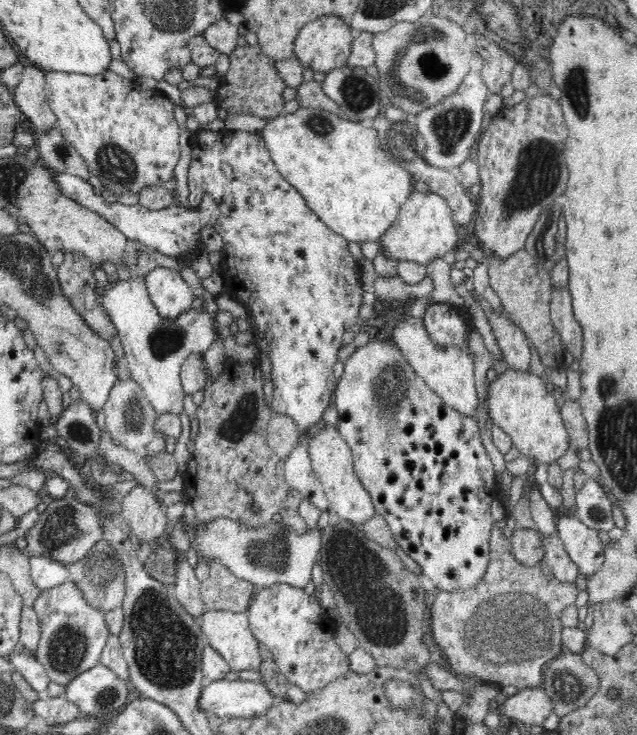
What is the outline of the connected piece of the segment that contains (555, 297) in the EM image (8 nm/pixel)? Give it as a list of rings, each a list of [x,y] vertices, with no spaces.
[[[554,286],[550,292],[550,319],[560,335],[563,348],[568,350],[574,358],[582,356],[582,325],[574,318],[572,310],[572,295],[567,287]]]

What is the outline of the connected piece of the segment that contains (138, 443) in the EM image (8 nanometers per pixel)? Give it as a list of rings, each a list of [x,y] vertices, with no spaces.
[[[118,380],[109,392],[108,400],[101,409],[100,420],[107,434],[113,440],[130,450],[142,451],[154,436],[154,424],[157,416],[154,407],[148,404],[143,388],[134,380]]]

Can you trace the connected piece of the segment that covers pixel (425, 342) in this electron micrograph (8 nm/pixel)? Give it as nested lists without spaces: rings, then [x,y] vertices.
[[[407,316],[406,319],[402,319],[391,332],[396,348],[402,352],[410,366],[448,406],[456,409],[460,414],[475,418],[474,414],[478,410],[480,400],[476,391],[472,355],[456,346],[436,344],[431,336],[428,336],[424,325],[422,317],[412,320]]]

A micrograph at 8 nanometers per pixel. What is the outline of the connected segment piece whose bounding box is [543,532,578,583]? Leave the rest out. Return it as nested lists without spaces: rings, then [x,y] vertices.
[[[558,533],[544,538],[544,559],[552,569],[554,576],[563,583],[574,583],[578,578],[578,568],[570,555],[564,550],[562,539]]]

